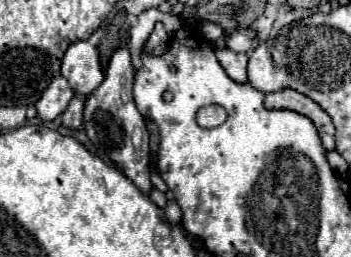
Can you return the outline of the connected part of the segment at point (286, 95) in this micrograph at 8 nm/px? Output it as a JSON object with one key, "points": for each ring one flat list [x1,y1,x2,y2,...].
{"points":[[291,89,275,91,265,97,265,107,267,109,289,109,289,111,309,117,319,131,325,151,335,149,335,127,331,123,331,117,313,99,307,99,307,95,301,95]]}

